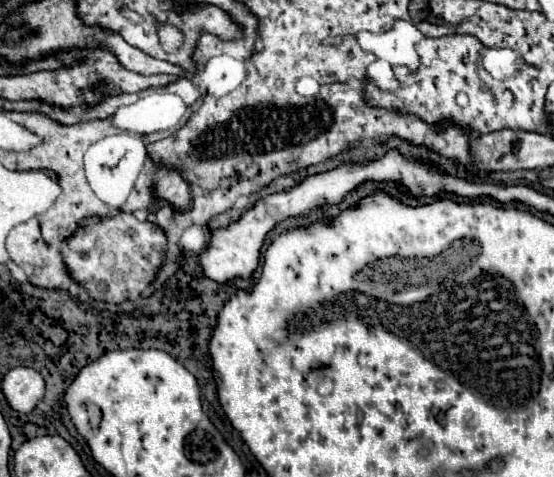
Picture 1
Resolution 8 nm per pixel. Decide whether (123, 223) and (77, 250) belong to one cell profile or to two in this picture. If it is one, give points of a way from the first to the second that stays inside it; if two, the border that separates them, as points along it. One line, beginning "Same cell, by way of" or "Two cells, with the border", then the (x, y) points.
Same cell, by way of (77, 248)

